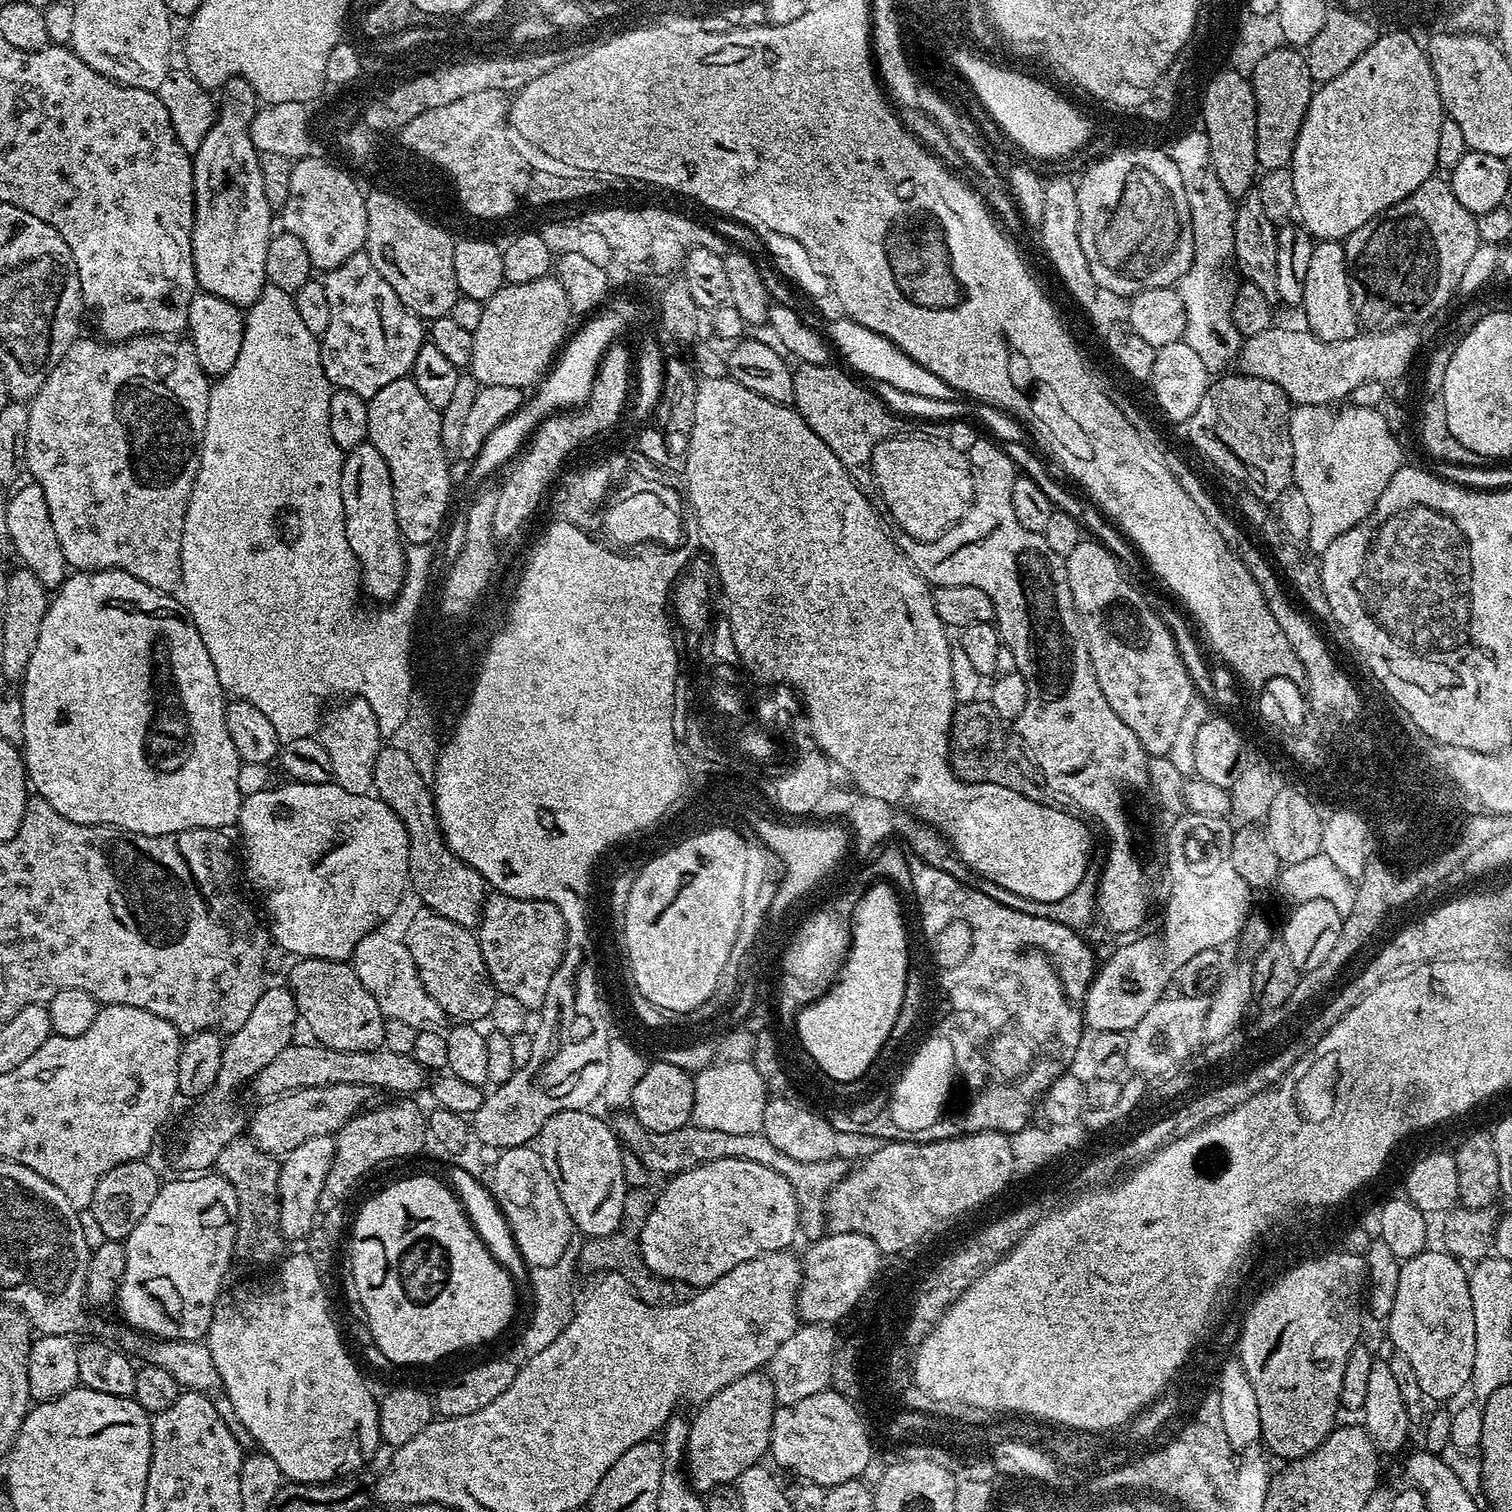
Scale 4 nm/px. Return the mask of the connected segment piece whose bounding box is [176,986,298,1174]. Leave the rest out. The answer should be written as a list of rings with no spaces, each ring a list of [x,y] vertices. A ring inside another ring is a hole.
[[[284,986],[281,988],[265,987],[263,994],[260,995],[257,1004],[254,1006],[254,1010],[250,1010],[250,1018],[246,1018],[246,1022],[242,1026],[238,1026],[238,1030],[234,1030],[224,1040],[222,1066],[218,1066],[218,1078],[207,1094],[199,1097],[195,1103],[197,1106],[190,1120],[192,1128],[186,1134],[185,1146],[180,1147],[176,1154],[176,1164],[180,1169],[188,1170],[187,1173],[190,1174],[211,1169],[225,1146],[239,1139],[239,1136],[245,1131],[246,1118],[234,1110],[236,1092],[244,1083],[245,1087],[249,1082],[255,1080],[256,1075],[265,1066],[270,1066],[270,1062],[274,1062],[274,1058],[278,1058],[278,1054],[282,1054],[282,1050],[286,1050],[286,1046],[293,1043],[292,1027],[295,1024],[298,1024],[298,1013],[291,991]]]

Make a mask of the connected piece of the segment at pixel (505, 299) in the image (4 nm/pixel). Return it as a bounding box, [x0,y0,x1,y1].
[468,276,572,390]

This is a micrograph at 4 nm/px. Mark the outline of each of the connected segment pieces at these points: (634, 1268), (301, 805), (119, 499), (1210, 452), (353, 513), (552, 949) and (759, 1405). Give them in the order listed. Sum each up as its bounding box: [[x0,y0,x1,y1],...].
[[596,1187,677,1308],[238,782,408,961],[26,334,210,592],[1186,375,1294,501],[342,443,410,602],[478,891,568,1010],[686,1370,778,1494]]

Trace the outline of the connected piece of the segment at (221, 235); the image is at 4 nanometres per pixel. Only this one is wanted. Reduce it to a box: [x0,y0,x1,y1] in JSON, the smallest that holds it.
[192,76,274,306]

